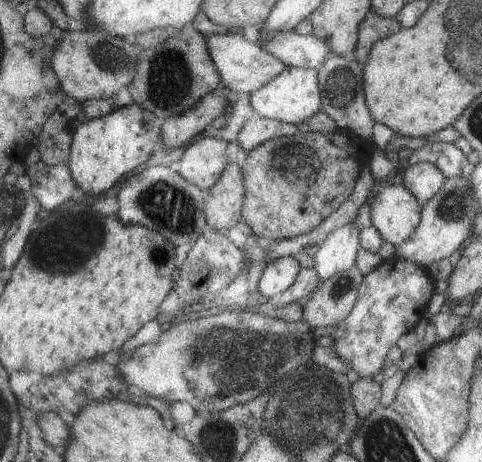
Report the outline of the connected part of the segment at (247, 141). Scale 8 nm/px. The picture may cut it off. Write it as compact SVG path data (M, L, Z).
M254 116L244 123L237 134L237 144L246 153L270 139L294 134L299 128L292 123Z

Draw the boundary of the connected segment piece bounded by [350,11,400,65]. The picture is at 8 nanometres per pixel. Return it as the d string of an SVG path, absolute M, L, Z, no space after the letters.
M370 11L358 27L356 46L351 53L351 58L363 65L366 62L370 49L378 40L382 40L388 34L394 34L400 30L398 20L390 17L378 16Z

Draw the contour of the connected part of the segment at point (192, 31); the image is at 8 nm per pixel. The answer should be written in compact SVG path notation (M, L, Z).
M187 22L179 31L155 28L143 32L135 36L134 44L142 50L137 58L134 78L127 88L137 105L157 117L169 119L182 114L185 110L191 109L203 96L218 92L221 88L221 78L207 51L205 36L193 26L193 22Z

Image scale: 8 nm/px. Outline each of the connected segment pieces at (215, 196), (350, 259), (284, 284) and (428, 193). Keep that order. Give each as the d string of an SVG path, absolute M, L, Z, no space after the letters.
M228 162L225 171L222 172L222 174L220 175L218 182L216 182L216 184L214 184L213 187L210 187L207 191L208 194L207 197L205 198L205 207L204 207L204 216L207 222L207 229L208 224L212 226L212 228L209 229L216 230L216 228L218 228L218 230L216 230L218 232L236 226L236 224L238 224L243 218L241 210L245 199L245 184L243 183L243 174L241 172L241 167L236 163Z
M354 222L332 231L320 244L313 256L313 269L321 281L348 271L355 266L360 250L359 232L352 227Z
M283 256L267 263L258 282L258 292L269 299L283 293L296 280L300 269L299 260L293 256Z
M417 162L409 165L402 174L402 182L423 205L426 204L445 183L445 176L440 169L429 162Z

